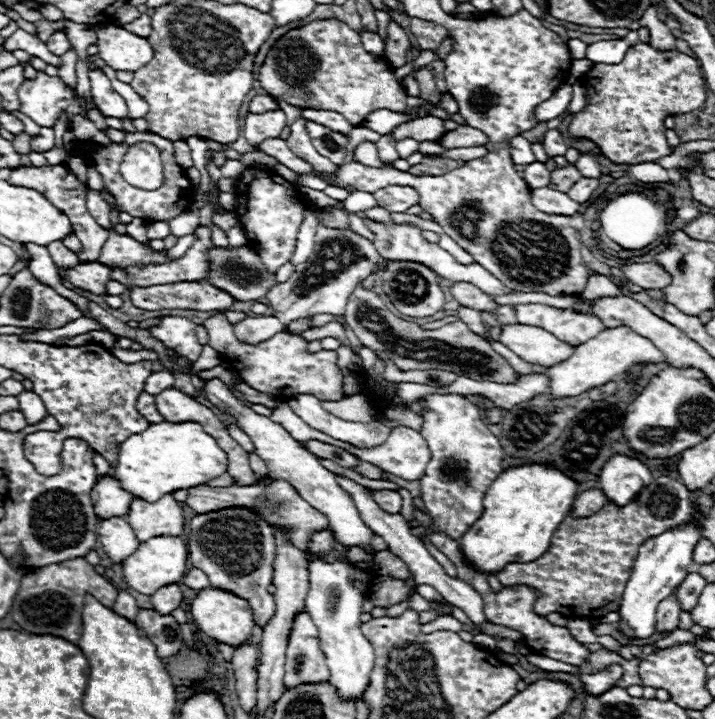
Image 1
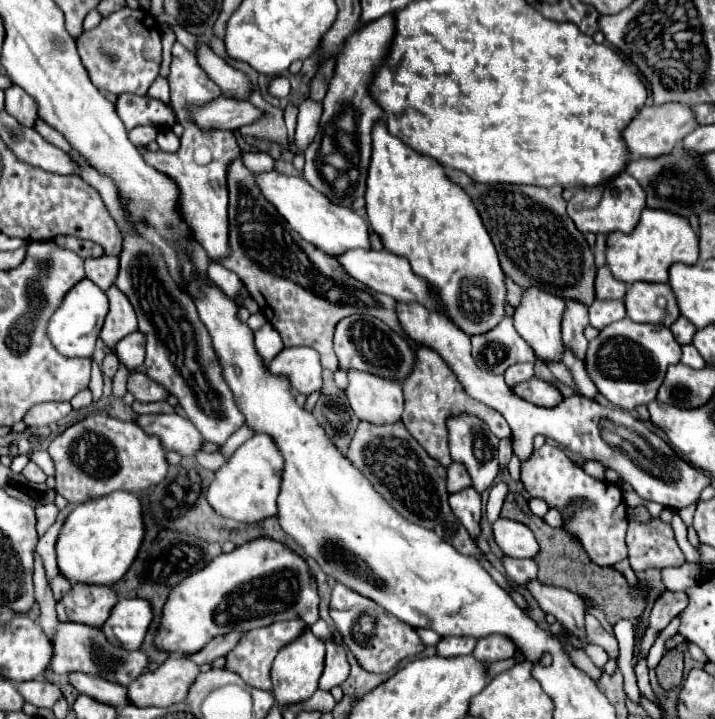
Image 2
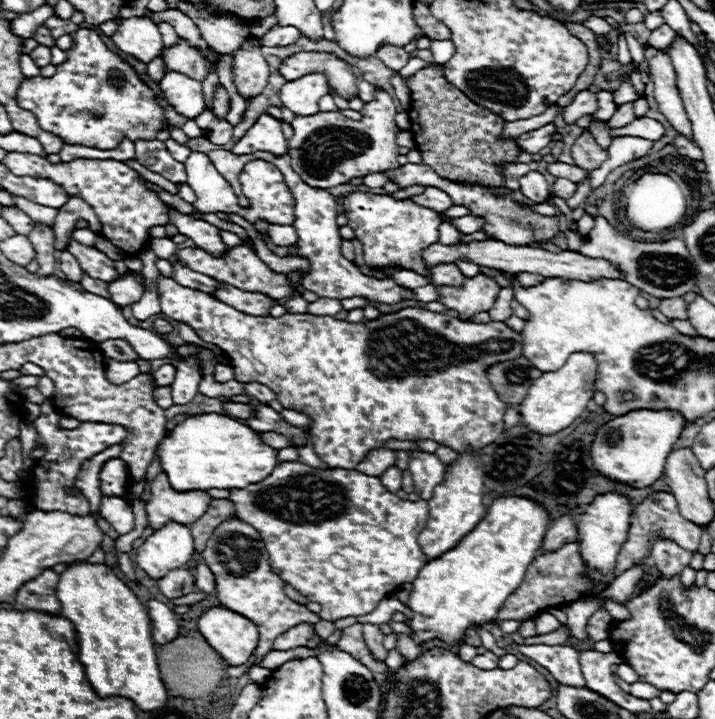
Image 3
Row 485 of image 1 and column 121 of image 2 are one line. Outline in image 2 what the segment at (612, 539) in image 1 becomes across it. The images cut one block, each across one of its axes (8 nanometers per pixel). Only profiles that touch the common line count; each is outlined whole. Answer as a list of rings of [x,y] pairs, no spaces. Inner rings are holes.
[[[58,624],[56,632],[56,656],[52,660],[52,670],[56,674],[70,674],[70,672],[84,672],[94,674],[100,678],[106,678],[110,682],[118,682],[128,686],[132,680],[136,680],[140,674],[146,672],[148,658],[134,650],[122,650],[116,646],[110,646],[100,630],[82,626],[82,624]]]

